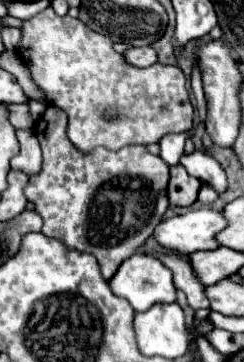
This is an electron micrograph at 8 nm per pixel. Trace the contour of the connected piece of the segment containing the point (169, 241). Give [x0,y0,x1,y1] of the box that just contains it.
[154,208,228,252]

